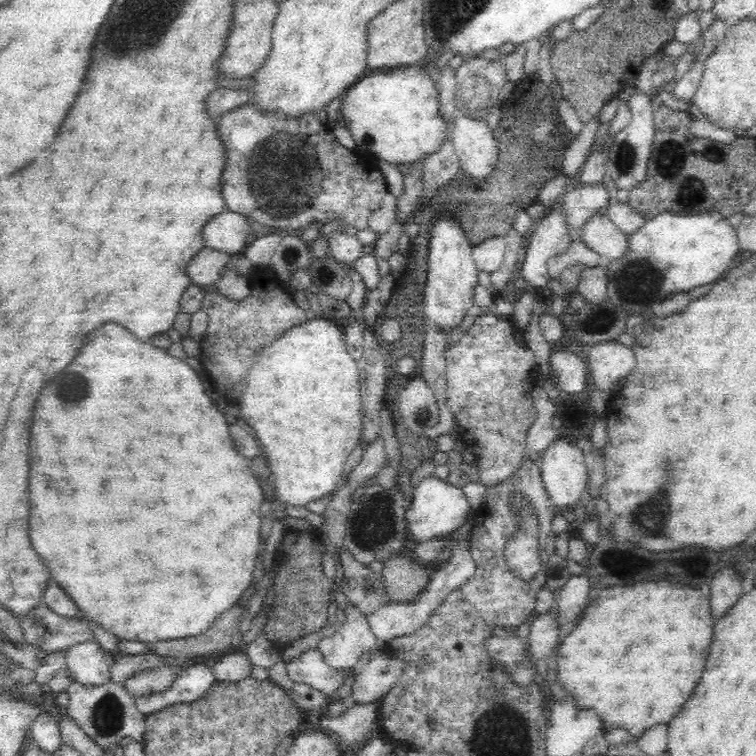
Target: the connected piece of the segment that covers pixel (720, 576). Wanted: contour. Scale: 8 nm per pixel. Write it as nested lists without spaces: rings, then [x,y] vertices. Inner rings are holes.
[[[721,570],[710,581],[710,598],[707,599],[710,622],[716,622],[728,614],[739,600],[741,579],[733,570]]]

